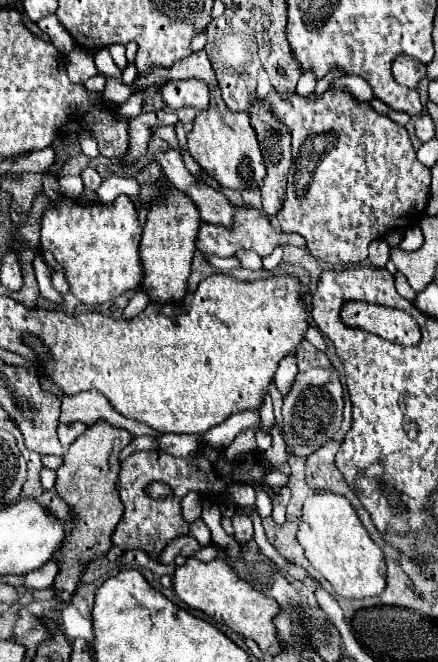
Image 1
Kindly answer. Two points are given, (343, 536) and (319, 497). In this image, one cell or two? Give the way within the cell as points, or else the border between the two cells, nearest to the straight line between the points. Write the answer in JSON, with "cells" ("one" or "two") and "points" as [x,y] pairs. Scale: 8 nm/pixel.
{"cells":"one","points":[[331,519]]}

